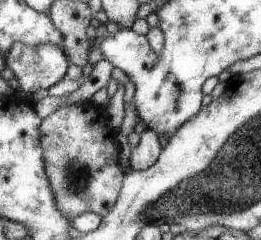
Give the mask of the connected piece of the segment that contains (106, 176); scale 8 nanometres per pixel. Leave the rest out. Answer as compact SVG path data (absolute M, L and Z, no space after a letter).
M91 100L59 106L43 120L41 132L47 172L61 212L71 222L85 213L97 213L104 218L110 215L119 203L125 182L117 148L120 132L111 126L108 108L96 106Z

